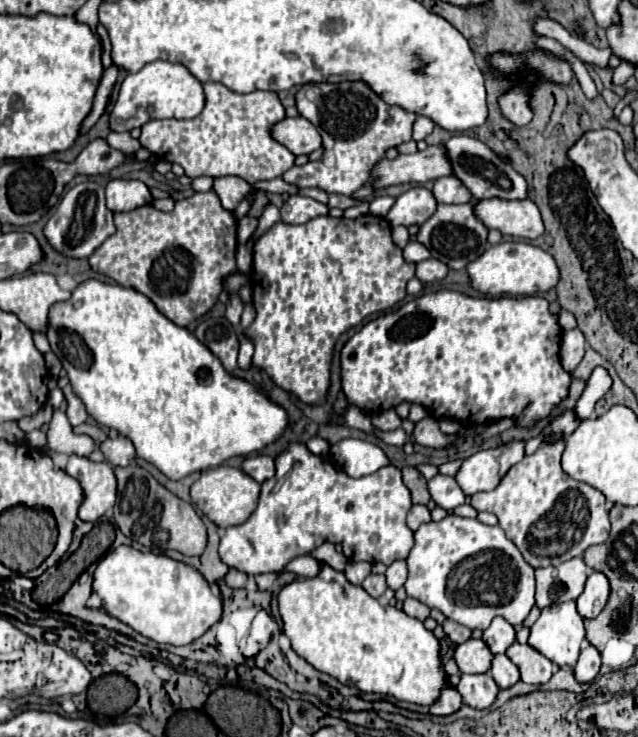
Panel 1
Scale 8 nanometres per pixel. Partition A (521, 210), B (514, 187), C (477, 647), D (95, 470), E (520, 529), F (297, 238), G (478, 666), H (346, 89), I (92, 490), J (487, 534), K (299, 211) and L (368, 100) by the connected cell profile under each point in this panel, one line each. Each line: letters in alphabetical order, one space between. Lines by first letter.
A
B
C G
D I
E
F
H L
J
K

